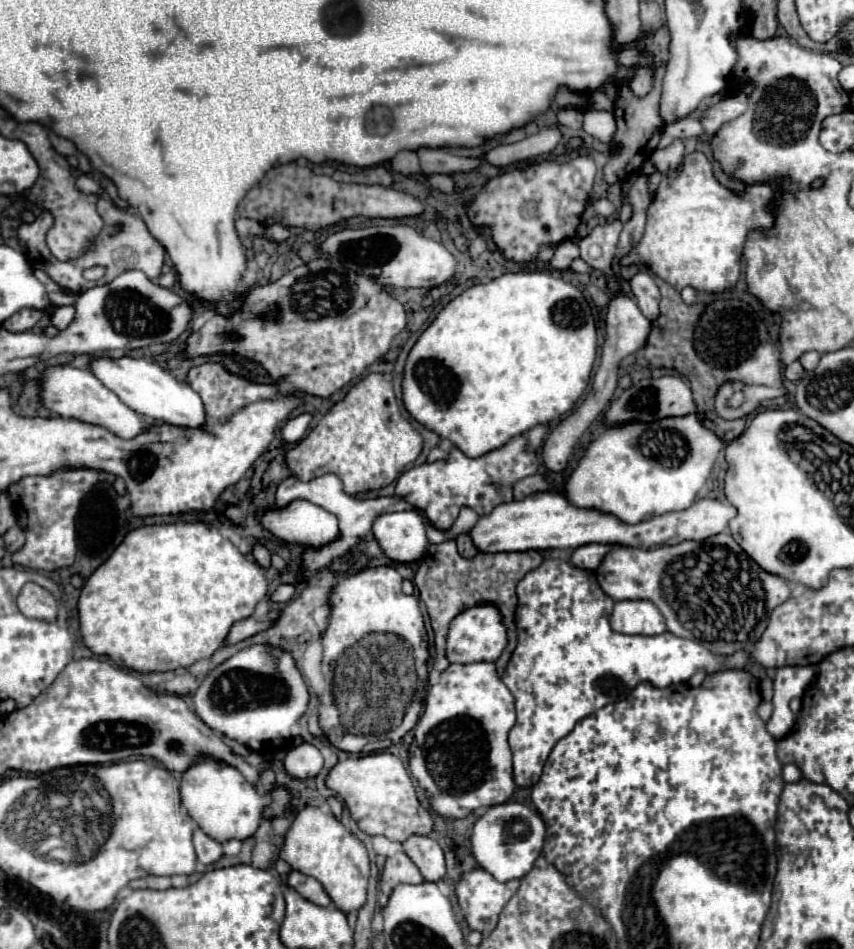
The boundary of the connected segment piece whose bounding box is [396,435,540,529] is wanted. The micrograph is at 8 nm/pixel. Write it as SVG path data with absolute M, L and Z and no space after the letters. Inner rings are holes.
M522 435L512 437L500 449L494 449L482 457L466 457L460 449L452 449L448 459L424 463L404 471L396 483L396 495L404 497L410 505L420 507L428 521L438 529L450 529L462 507L468 505L468 497L478 497L476 505L498 505L498 501L512 499L512 485L518 479L534 475L540 467L538 455L526 451L526 439Z

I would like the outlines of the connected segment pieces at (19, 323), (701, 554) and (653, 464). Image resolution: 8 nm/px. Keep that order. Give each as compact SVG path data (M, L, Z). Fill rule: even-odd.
M22 309L16 315L12 315L4 323L4 327L8 331L28 331L40 321L40 317L42 317L42 311L38 311L38 309Z
M720 533L700 543L684 541L678 545L664 545L656 549L616 547L604 557L602 565L596 569L596 579L604 593L610 595L614 601L648 599L656 603L662 615L666 617L666 627L670 633L704 643L704 647L722 655L734 653L738 649L750 649L754 641L760 639L760 635L764 633L772 609L790 597L788 583L782 577L770 575L760 569L758 563L742 551L742 547L732 539L730 533Z
M696 415L668 417L666 421L650 425L632 423L624 427L608 427L598 439L588 445L586 455L568 477L566 499L580 509L602 509L602 513L614 513L614 517L626 523L646 521L670 511L684 511L696 501L696 493L706 483L720 447L722 441L712 431L708 431L696 419Z

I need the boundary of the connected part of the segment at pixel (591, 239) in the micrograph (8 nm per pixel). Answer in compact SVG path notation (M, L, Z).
M620 219L616 221L610 221L606 225L596 225L588 231L586 237L572 237L570 241L578 245L580 249L580 257L590 265L590 267L596 267L600 271L604 271L608 275L608 283L610 283L610 289L618 291L620 289L620 281L612 275L610 271L610 265L612 265L612 259L616 255L616 245L618 245L618 237L620 237L620 231L622 231L622 223Z

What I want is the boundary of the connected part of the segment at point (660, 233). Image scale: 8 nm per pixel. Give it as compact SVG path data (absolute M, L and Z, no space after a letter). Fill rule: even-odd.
M694 151L684 157L682 167L660 181L656 195L646 209L646 229L638 243L618 261L622 267L648 267L660 279L670 283L678 293L684 287L694 287L706 293L724 293L734 289L740 275L740 257L750 229L768 229L772 213L768 201L774 197L774 187L758 183L746 187L742 197L732 195L714 175L704 153Z

